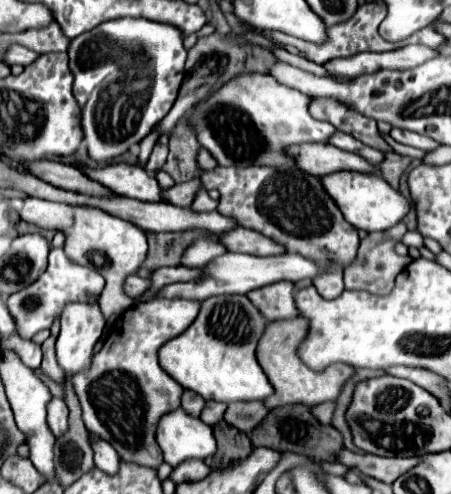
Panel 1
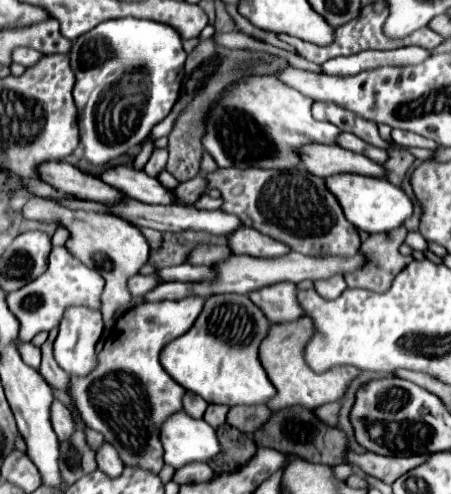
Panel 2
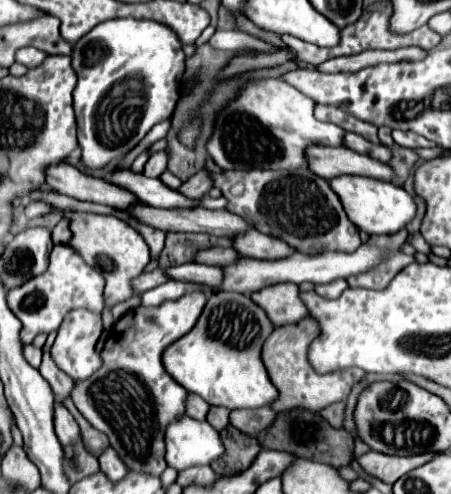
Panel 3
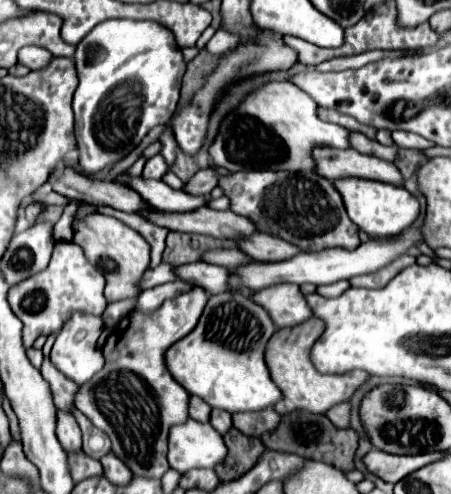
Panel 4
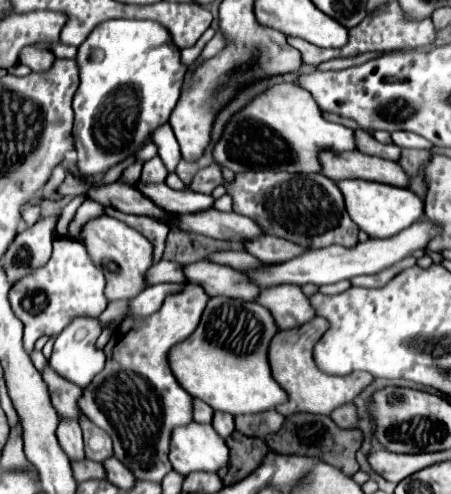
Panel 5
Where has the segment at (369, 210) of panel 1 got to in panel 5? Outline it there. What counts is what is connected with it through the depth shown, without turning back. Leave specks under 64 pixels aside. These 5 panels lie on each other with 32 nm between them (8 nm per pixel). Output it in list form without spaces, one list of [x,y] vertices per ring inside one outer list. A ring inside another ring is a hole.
[[[342,180],[338,182],[338,186],[344,194],[346,210],[350,218],[370,238],[394,236],[424,216],[422,200],[408,188],[396,188],[390,184],[378,184],[378,182],[366,182],[366,180]]]

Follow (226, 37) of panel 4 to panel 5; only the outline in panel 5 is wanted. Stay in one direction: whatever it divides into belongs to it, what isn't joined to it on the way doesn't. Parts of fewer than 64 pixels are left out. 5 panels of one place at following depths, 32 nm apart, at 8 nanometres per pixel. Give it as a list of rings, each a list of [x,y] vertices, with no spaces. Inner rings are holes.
[[[218,32],[208,44],[206,44],[206,48],[202,50],[202,54],[200,54],[200,58],[202,60],[208,60],[208,58],[212,58],[212,56],[216,56],[220,50],[224,48],[224,36]]]

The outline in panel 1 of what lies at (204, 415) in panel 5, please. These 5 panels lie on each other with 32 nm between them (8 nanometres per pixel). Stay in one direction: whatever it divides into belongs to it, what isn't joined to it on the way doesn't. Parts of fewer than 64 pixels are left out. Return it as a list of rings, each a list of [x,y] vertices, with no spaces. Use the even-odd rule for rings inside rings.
[[[184,390],[184,394],[182,394],[182,408],[188,414],[192,414],[192,416],[200,416],[200,412],[204,410],[204,400],[198,394],[194,394],[190,390]]]

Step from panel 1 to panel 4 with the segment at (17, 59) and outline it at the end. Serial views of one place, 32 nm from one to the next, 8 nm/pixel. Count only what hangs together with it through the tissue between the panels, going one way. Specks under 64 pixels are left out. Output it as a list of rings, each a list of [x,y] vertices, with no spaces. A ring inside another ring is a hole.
[[[24,46],[18,52],[18,62],[28,66],[30,70],[46,68],[50,60],[52,60],[52,54],[46,48],[38,48],[38,46]]]

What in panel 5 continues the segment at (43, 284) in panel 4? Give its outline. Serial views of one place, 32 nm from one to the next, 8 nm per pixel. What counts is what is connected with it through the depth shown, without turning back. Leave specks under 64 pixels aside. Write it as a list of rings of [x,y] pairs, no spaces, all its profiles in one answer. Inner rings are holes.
[[[62,236],[54,240],[54,252],[48,264],[36,268],[36,272],[30,272],[28,276],[22,276],[12,286],[10,304],[12,312],[24,324],[24,350],[30,354],[40,336],[60,334],[72,320],[80,316],[96,318],[108,306],[104,296],[104,274],[96,268],[96,264],[92,264],[84,244]]]

